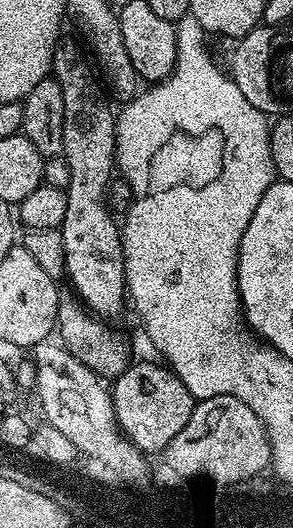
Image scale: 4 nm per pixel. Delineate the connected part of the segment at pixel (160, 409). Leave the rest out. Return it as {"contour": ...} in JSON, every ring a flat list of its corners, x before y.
{"contour":[[143,361,140,365,128,365,121,376,114,378,109,389,119,430,145,455,162,454,185,423,189,423,189,415,193,415,197,404,197,399,189,387,181,383,179,376,166,364,158,364]]}

